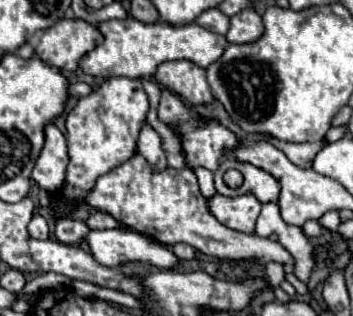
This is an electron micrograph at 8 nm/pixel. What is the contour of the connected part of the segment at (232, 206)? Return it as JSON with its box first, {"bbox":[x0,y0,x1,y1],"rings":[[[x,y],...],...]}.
{"bbox":[207,193,261,233],"rings":[[[215,193],[207,199],[207,207],[221,225],[241,233],[251,233],[261,211],[261,201],[253,193],[239,197],[225,197]]]}

